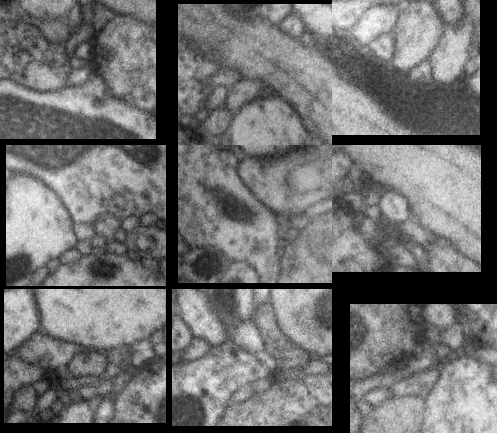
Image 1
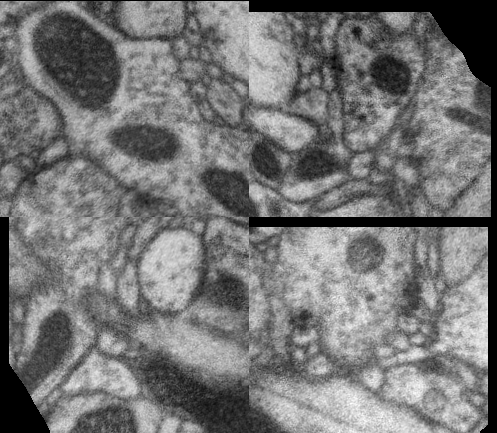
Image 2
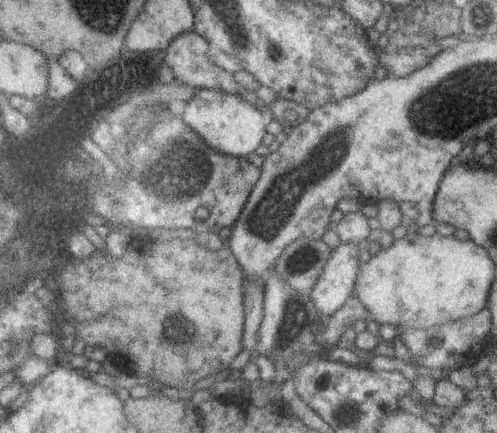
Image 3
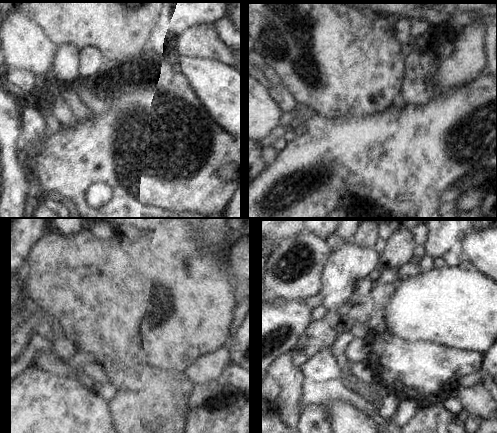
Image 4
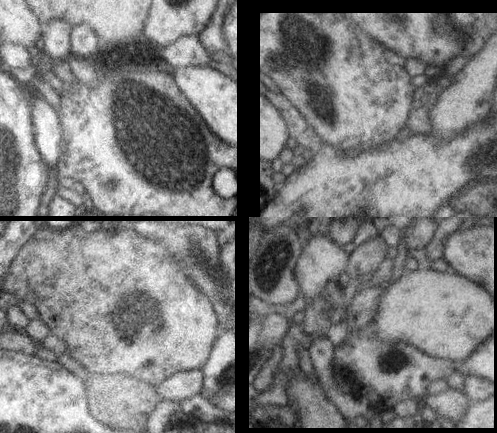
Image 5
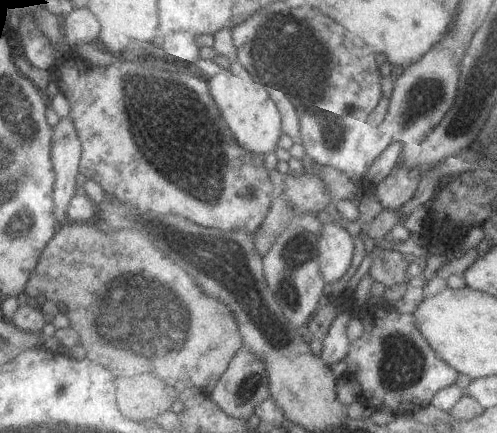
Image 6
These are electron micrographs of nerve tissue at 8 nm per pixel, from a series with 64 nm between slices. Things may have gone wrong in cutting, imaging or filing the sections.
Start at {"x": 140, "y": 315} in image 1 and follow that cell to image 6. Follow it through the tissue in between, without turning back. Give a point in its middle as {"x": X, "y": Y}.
{"x": 478, "y": 335}

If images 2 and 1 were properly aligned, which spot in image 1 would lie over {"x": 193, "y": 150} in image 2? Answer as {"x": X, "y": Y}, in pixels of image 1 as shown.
{"x": 182, "y": 181}

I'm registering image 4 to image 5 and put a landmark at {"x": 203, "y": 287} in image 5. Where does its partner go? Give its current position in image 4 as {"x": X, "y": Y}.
{"x": 215, "y": 272}

